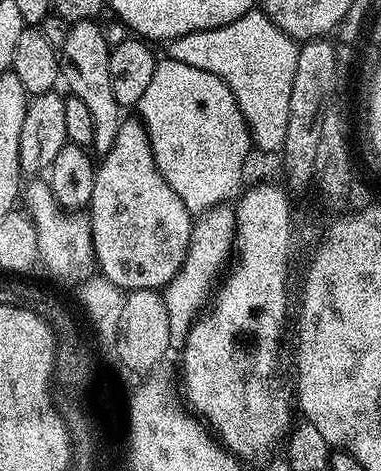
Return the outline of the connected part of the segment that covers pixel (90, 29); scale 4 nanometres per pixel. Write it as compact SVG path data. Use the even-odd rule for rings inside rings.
M100 22L75 23L70 26L67 45L63 50L63 75L69 78L69 91L87 104L87 109L95 117L95 141L92 150L104 157L115 145L119 129L123 122L123 109L115 101L113 82L111 81L111 44Z

